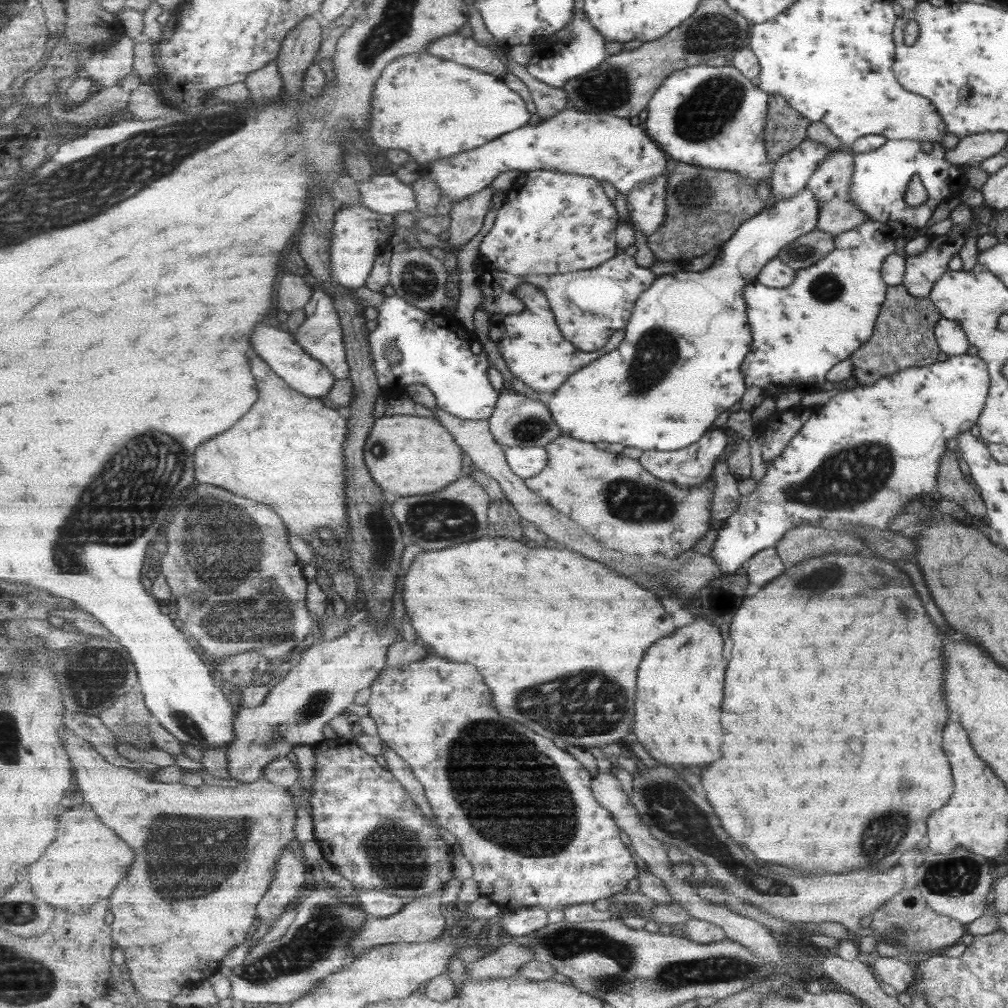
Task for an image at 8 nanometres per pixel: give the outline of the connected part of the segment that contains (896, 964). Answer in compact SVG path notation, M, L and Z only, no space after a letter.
M873 957L873 971L877 981L889 984L896 992L909 992L912 970L903 957Z

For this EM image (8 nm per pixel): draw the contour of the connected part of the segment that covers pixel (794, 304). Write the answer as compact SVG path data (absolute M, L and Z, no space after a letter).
M865 219L865 222L857 225L857 228L853 228L853 231L841 232L841 234L834 237L834 247L831 252L822 256L821 260L818 260L815 264L808 266L807 268L795 270L795 278L792 283L783 289L769 288L764 284L759 284L756 280L753 284L745 287L745 300L748 304L748 317L749 322L752 324L753 346L752 351L745 357L743 364L744 377L748 386L757 386L761 389L762 394L765 397L776 398L779 394L784 392L799 392L799 394L813 394L814 392L825 390L827 386L827 380L825 380L825 373L827 373L837 362L849 359L850 354L855 352L870 336L873 332L873 327L876 321L877 313L880 309L880 304L884 299L886 291L886 284L880 277L880 266L883 259L888 254L894 252L894 240L897 238L897 234L893 233L891 229L882 223Z

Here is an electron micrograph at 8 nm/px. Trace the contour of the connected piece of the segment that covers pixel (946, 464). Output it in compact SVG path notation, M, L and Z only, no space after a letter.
M949 449L941 455L932 497L953 501L967 514L986 522L985 509L976 487L961 473L955 452Z

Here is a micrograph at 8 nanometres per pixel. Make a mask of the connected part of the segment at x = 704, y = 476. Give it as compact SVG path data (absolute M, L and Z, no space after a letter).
M715 428L707 431L699 442L676 451L647 451L639 457L640 464L657 478L675 483L678 487L697 487L711 479L713 466L723 458L727 442L726 428Z

